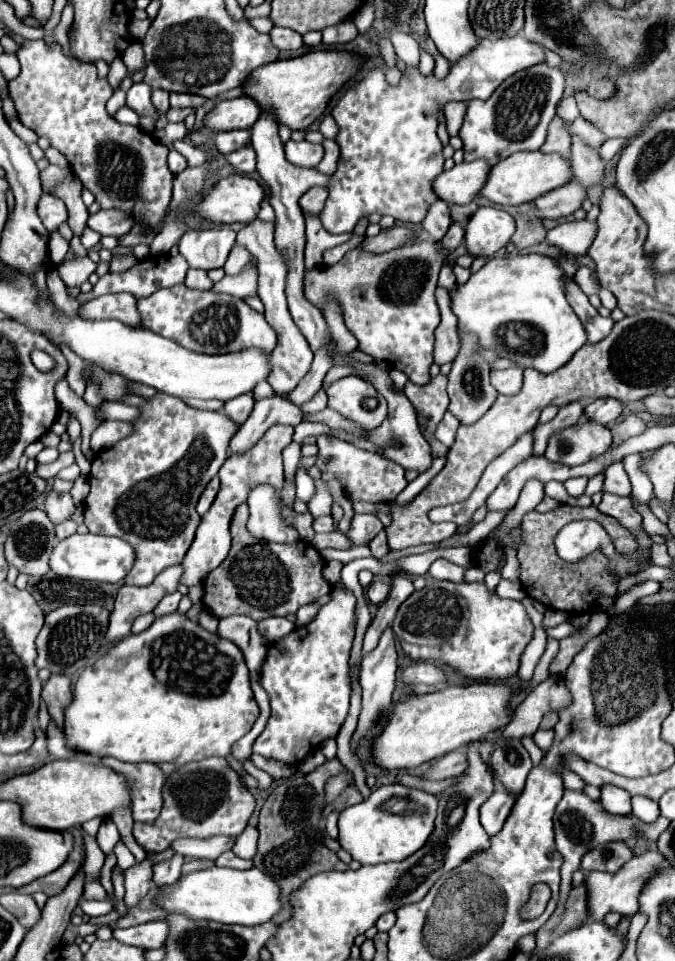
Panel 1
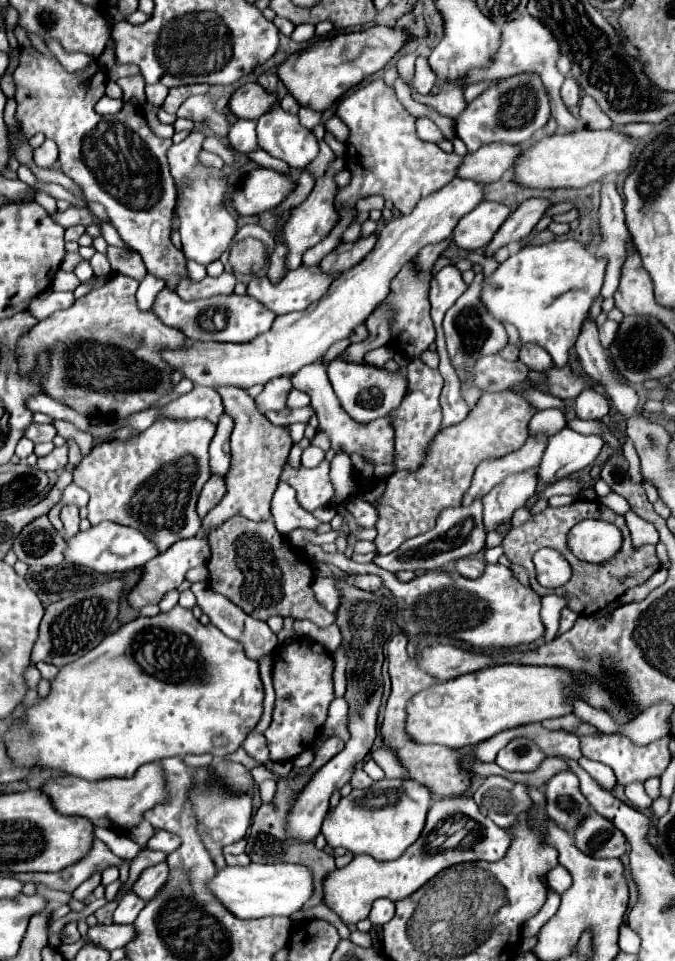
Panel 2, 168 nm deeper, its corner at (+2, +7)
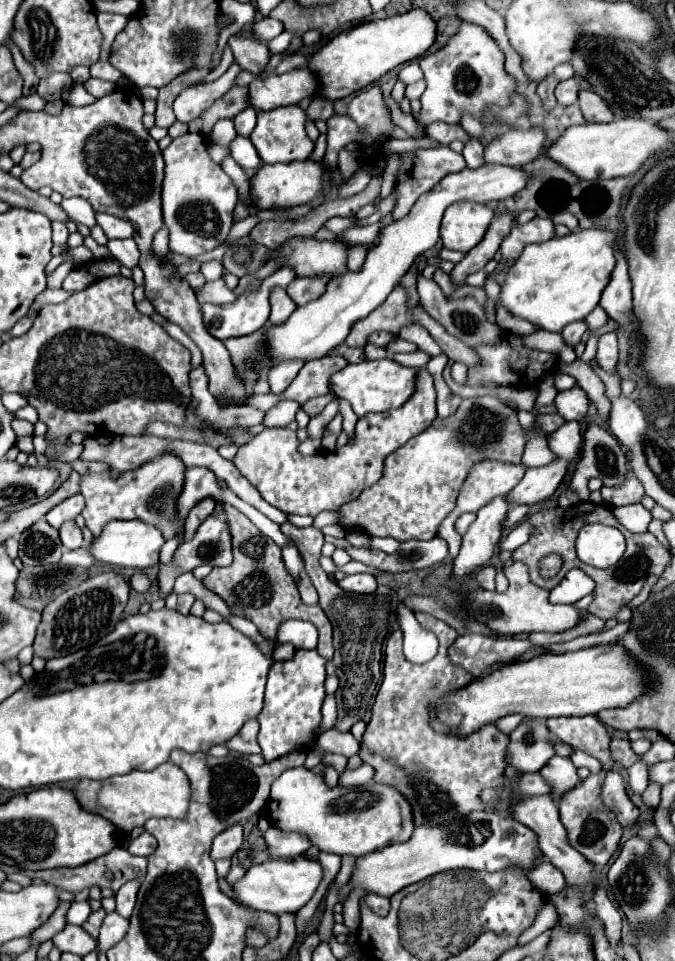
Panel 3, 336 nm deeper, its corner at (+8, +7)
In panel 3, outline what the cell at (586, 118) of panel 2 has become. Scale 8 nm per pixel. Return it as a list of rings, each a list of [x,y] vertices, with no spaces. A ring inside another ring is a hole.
[[[580,90],[578,96],[578,106],[584,114],[584,118],[588,122],[612,122],[614,114],[610,110],[610,106],[602,100],[602,96],[598,96],[594,90]]]

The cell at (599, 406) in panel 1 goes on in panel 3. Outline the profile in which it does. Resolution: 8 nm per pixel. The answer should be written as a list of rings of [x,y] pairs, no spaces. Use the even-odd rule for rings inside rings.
[[[570,388],[570,390],[562,390],[558,392],[556,400],[554,400],[556,412],[564,418],[564,420],[580,420],[586,416],[586,410],[590,406],[588,396],[582,388]]]

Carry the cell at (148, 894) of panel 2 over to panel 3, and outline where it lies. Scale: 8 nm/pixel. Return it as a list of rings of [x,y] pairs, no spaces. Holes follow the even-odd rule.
[[[130,880],[128,884],[124,884],[116,892],[116,912],[120,912],[120,916],[124,916],[124,918],[130,918],[132,916],[138,888],[140,888],[140,882],[138,880]]]

